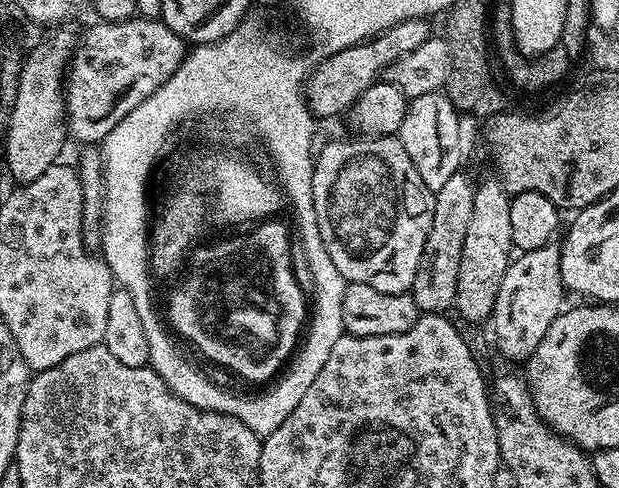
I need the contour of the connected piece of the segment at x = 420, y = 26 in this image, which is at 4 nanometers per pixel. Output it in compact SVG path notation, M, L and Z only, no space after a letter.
M425 18L405 19L375 35L364 43L357 43L355 47L344 49L340 53L325 56L318 68L309 72L304 84L306 104L319 120L330 119L333 115L349 112L355 101L362 96L373 83L383 78L384 72L392 61L404 57L404 53L412 53L419 45L424 45L426 39L431 38L432 31Z

